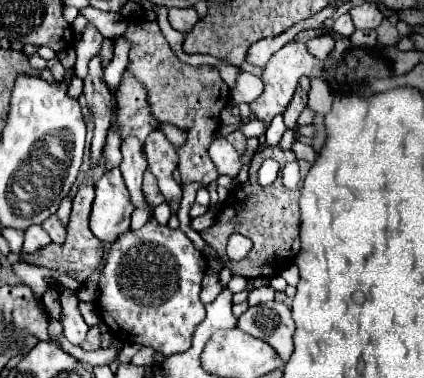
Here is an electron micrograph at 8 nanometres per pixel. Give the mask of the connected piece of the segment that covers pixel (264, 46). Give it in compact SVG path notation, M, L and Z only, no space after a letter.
M294 25L294 27L290 27L288 31L284 31L284 33L276 35L276 37L268 37L268 39L256 41L254 45L248 47L246 63L254 65L254 67L264 67L264 65L268 63L268 59L270 59L282 45L286 45L288 41L292 41L300 31L304 31L304 29L300 29L298 25Z

